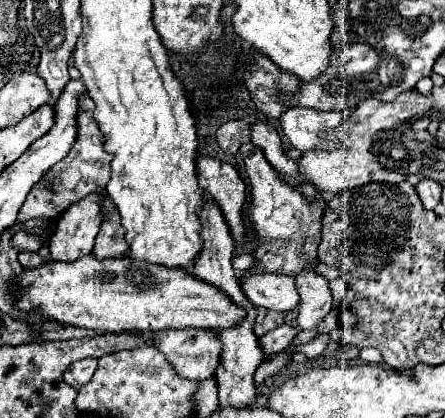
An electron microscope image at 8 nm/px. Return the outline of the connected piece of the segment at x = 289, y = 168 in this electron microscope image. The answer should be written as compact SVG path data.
M251 124L251 142L259 146L265 152L265 158L271 166L275 166L279 172L287 172L289 176L297 174L297 162L285 156L281 138L273 126L267 124Z

